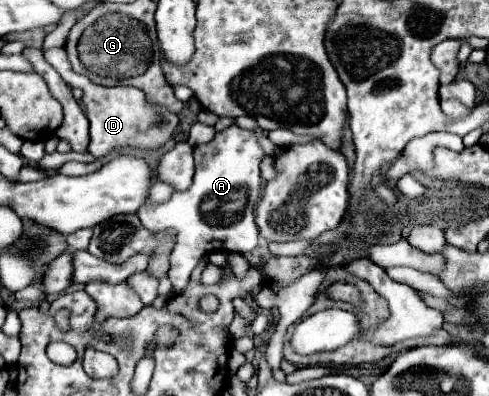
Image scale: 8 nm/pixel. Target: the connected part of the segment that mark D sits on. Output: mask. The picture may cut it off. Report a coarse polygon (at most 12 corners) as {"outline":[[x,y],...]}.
{"outline":[[63,49],[45,59],[83,89],[89,153],[125,147],[157,151],[179,115],[129,85],[95,85]]}

